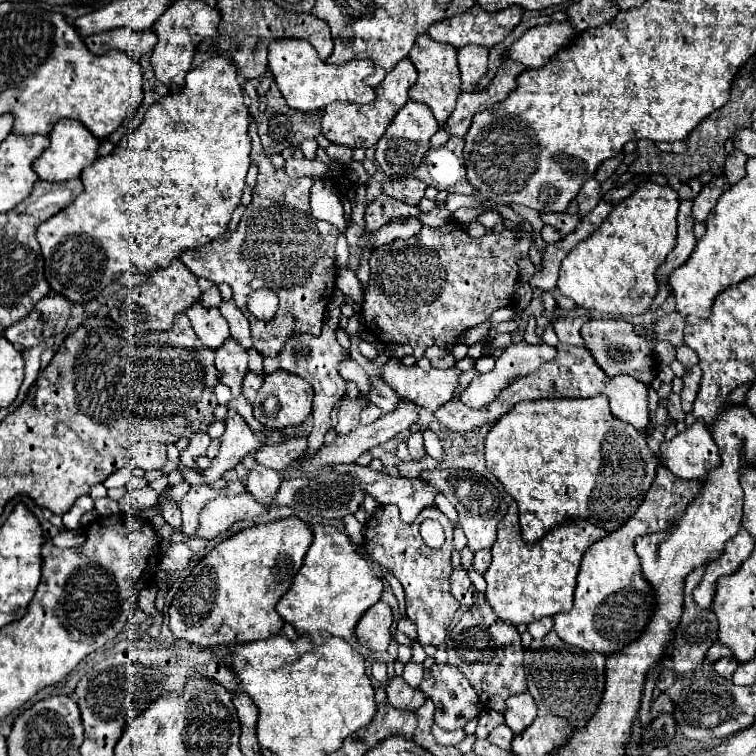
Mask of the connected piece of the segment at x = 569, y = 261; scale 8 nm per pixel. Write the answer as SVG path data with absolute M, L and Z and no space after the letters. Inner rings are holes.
M643 183L639 189L635 189L627 199L619 201L611 215L601 223L601 227L581 241L561 263L557 287L561 293L569 299L573 299L579 307L587 311L601 311L611 313L613 317L625 317L625 315L639 315L645 313L657 293L657 281L655 281L655 269L665 261L667 253L675 247L677 239L677 209L679 209L679 197L669 185L657 185L657 183Z

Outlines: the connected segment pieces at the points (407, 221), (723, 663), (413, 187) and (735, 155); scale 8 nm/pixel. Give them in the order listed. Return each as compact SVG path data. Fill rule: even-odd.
M399 217L399 219L385 223L379 231L375 231L371 237L371 243L373 243L373 247L377 247L377 245L383 245L383 243L389 243L395 239L409 239L409 237L417 235L419 229L421 229L421 223L417 218Z
M723 657L723 659L719 659L719 661L715 663L715 671L717 671L721 677L725 677L725 679L729 679L729 677L735 673L737 667L739 667L739 661L733 659L733 657Z
M397 179L397 181L387 181L383 185L383 193L407 205L419 205L425 189L427 185L421 183L419 179Z
M733 151L727 161L725 161L725 177L729 183L737 183L745 177L745 161L747 161L747 155L743 151Z

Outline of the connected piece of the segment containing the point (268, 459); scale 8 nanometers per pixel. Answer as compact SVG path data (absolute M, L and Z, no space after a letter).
M291 437L283 443L269 443L259 447L257 461L269 469L287 469L291 461L303 457L307 451L307 437Z

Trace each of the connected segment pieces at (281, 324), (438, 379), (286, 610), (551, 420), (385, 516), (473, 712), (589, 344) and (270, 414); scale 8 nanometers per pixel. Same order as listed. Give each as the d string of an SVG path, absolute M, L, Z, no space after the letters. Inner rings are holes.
M255 123L249 125L249 135L253 139L251 159L259 165L253 201L247 205L235 231L221 235L217 241L213 239L207 247L199 247L199 251L185 251L179 259L195 277L205 277L217 285L231 285L237 307L247 311L255 349L263 357L275 357L291 333L320 335L325 307L335 287L335 241L339 229L311 215L309 195L317 177L287 177L283 169L271 165L265 153L259 153L261 141ZM257 289L269 289L279 297L279 309L269 321L257 319L247 309L247 297Z
M389 357L381 365L381 379L397 391L401 399L409 399L415 405L437 411L443 403L455 397L459 385L459 371L455 369L431 369L429 373L417 365L403 365L399 359Z
M313 525L313 545L293 585L277 603L277 613L295 625L297 633L311 635L313 643L321 645L325 635L351 639L363 613L381 599L381 591L383 579L377 565L361 557L343 531L331 525Z
M607 395L589 399L539 399L515 405L489 429L485 459L487 469L517 501L521 537L529 543L539 541L549 529L567 519L587 519L609 533L619 529L641 505L659 463L641 431L635 431L635 427L621 419L613 419Z
M379 505L375 513L365 523L365 541L363 551L369 559L377 561L391 575L399 579L405 591L407 601L407 617L417 625L419 641L423 645L439 645L445 639L445 631L459 609L459 601L449 591L449 575L451 567L451 551L453 551L453 523L437 509L426 507L415 519L415 523L403 523L399 519L399 509L395 505ZM425 519L437 519L445 529L445 543L439 549L427 547L419 535L419 525Z
M435 663L431 669L425 669L423 681L421 681L421 691L433 699L435 723L445 731L463 729L471 719L479 717L479 713L481 713L481 705L479 705L479 697L475 695L475 689L465 679L465 675L451 665L437 665Z
M591 319L583 323L581 337L585 339L585 347L595 355L595 361L599 361L599 367L609 375L631 375L643 383L651 383L657 375L657 359L653 353L653 343L649 339L639 337L633 331L633 325L621 319Z
M275 371L271 375L265 375L265 381L257 391L257 397L253 403L253 415L267 429L295 427L309 417L311 401L313 401L313 391L305 379L299 379L299 375L291 375L287 371Z

